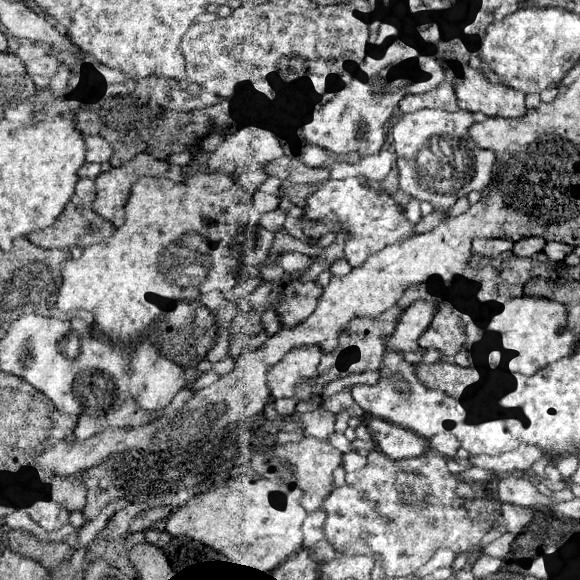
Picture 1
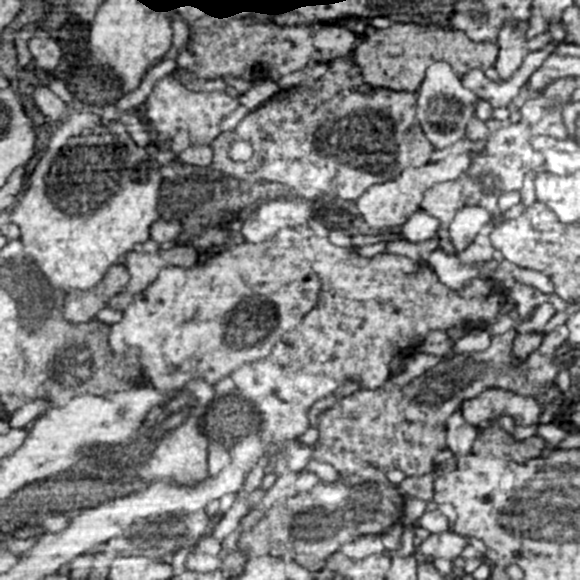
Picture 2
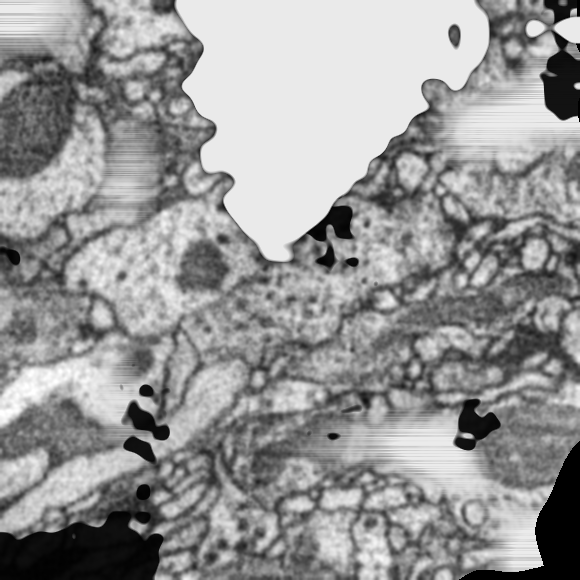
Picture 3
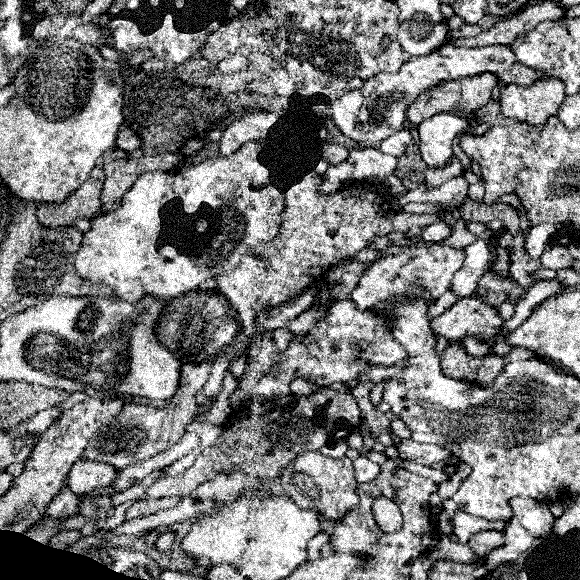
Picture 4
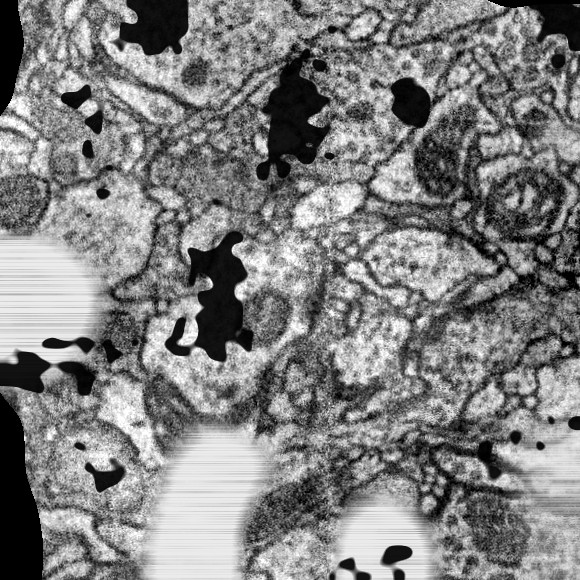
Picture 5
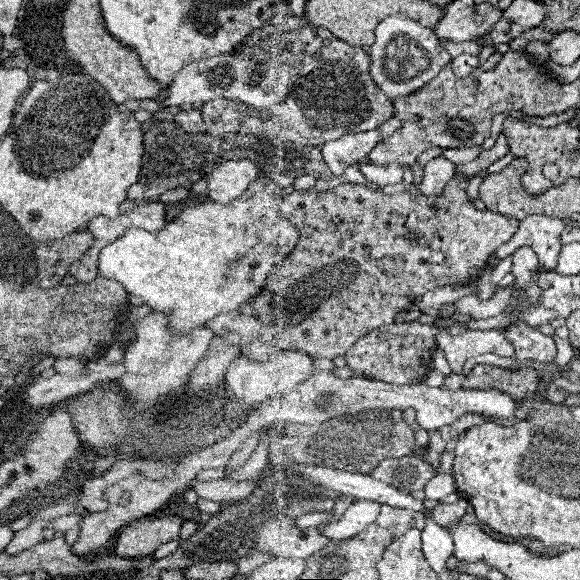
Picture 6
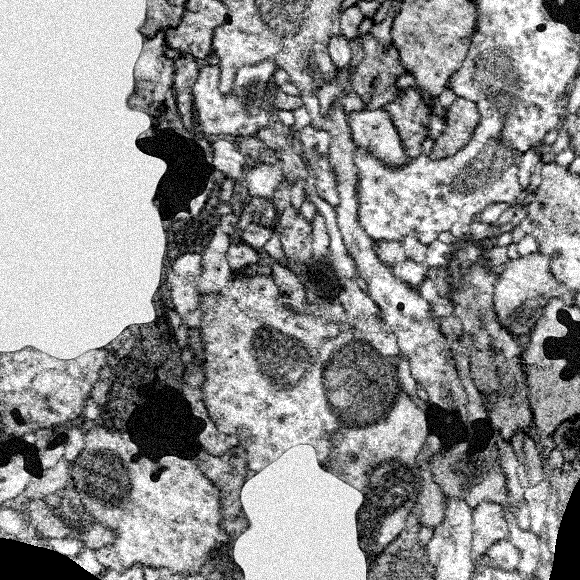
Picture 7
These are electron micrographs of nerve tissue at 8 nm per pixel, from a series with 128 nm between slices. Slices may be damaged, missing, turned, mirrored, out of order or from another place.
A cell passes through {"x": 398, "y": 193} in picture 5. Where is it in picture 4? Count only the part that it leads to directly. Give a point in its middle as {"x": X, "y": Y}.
{"x": 376, "y": 112}

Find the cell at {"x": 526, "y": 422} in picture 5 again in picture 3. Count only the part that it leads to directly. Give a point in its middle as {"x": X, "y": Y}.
{"x": 452, "y": 376}

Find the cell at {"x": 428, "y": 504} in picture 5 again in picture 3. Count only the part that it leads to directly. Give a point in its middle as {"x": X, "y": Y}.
{"x": 375, "y": 558}

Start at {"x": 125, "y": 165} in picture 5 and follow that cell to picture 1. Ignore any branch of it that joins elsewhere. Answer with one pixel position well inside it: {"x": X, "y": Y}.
{"x": 59, "y": 85}

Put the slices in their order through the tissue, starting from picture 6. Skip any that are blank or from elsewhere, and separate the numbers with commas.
6, 3, 2, 4, 7, 1, 5

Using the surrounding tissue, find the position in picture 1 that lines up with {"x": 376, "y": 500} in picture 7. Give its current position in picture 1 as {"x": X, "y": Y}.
{"x": 74, "y": 375}

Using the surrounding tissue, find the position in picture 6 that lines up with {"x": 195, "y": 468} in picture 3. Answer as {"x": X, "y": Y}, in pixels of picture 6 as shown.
{"x": 226, "y": 476}

